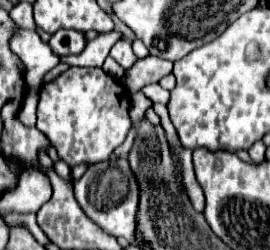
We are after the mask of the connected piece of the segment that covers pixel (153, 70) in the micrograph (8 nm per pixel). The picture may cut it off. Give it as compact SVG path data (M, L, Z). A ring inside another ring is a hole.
M146 56L146 58L136 60L136 64L132 64L132 68L126 70L124 86L128 88L128 92L138 92L146 84L158 82L160 78L164 78L170 72L172 72L172 62L170 60L160 60L156 56Z

